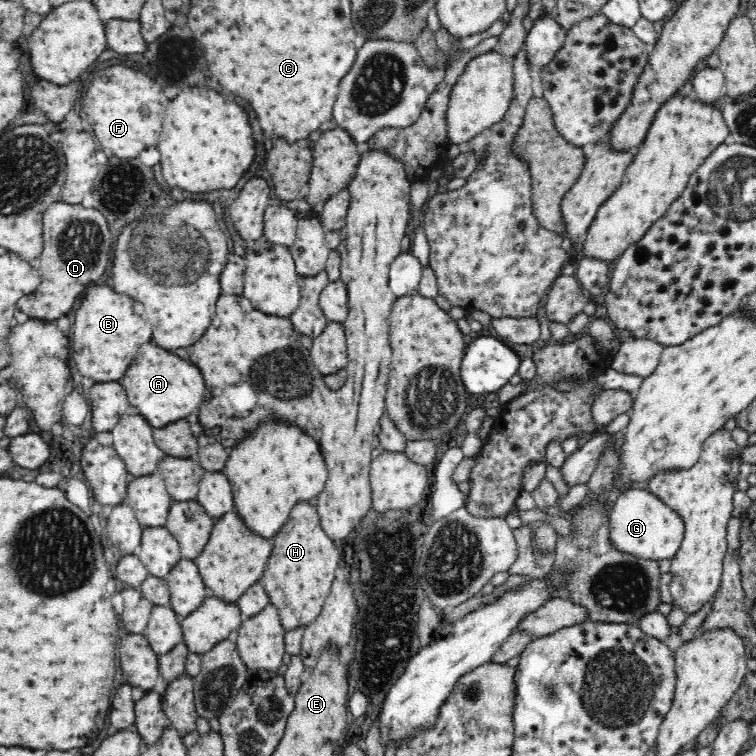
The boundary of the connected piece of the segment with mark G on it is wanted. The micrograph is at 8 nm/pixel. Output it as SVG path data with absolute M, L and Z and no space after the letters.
M632 487L615 496L610 510L610 541L616 549L645 560L672 559L684 538L684 521L672 507L645 489Z

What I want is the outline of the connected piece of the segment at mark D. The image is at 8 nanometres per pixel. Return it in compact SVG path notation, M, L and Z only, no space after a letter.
M53 202L43 212L42 230L43 251L39 256L42 282L32 294L22 296L17 307L30 319L56 320L70 312L88 286L108 270L114 242L105 216L94 207L84 208L82 203Z

